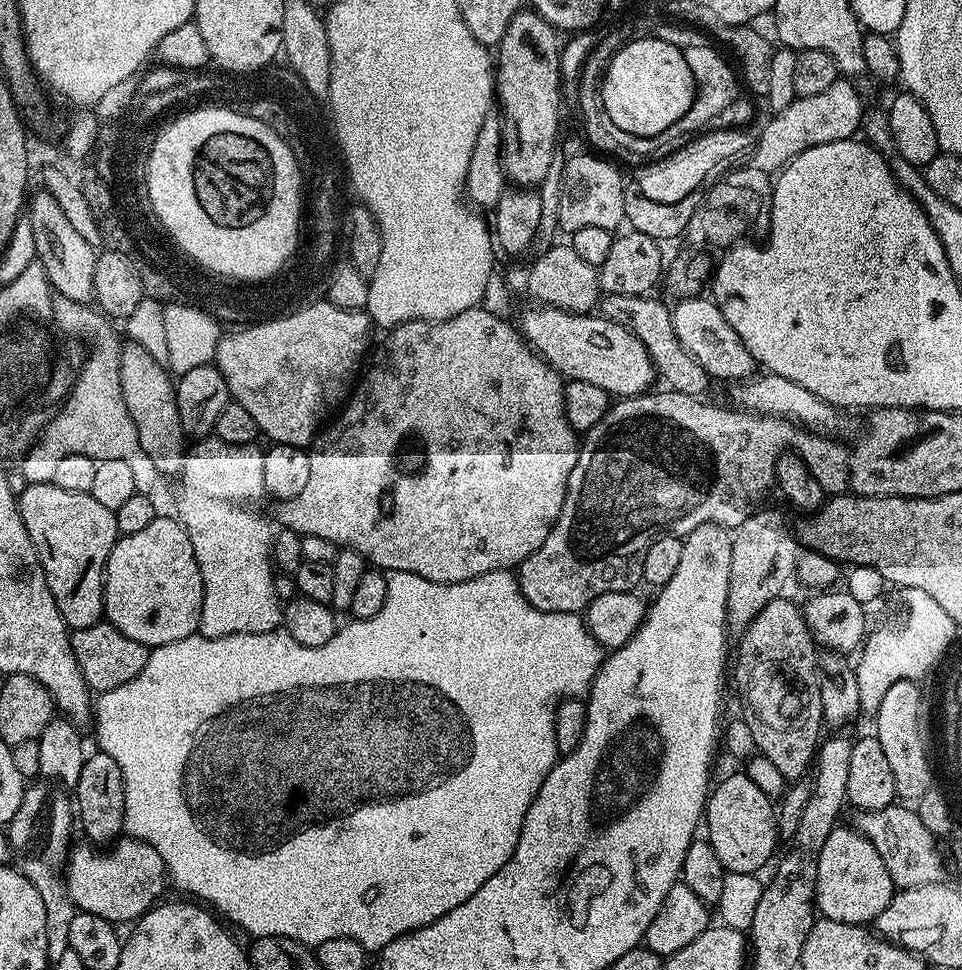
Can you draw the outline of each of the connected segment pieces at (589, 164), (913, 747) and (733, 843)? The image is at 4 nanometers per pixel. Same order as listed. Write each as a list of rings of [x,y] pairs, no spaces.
[[[600,154],[572,156],[563,161],[564,181],[560,195],[560,223],[568,234],[582,230],[582,226],[602,226],[619,229],[624,219],[624,189],[626,181],[620,177],[617,165]]]
[[[899,680],[886,690],[878,710],[874,714],[876,729],[874,735],[882,742],[882,750],[890,762],[890,771],[894,774],[896,795],[901,801],[915,802],[933,788],[932,764],[928,761],[928,752],[924,749],[924,736],[920,733],[920,687],[914,680]]]
[[[746,774],[728,776],[711,789],[706,801],[706,839],[714,846],[714,854],[718,854],[725,873],[760,872],[759,868],[771,858],[778,845],[776,814],[773,797],[762,794]]]

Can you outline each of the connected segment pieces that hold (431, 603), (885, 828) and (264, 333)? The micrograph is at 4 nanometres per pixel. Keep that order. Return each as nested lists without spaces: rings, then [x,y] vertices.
[[[508,570],[482,574],[478,578],[470,578],[466,582],[457,584],[430,582],[418,574],[409,572],[391,573],[386,586],[386,606],[382,606],[382,610],[378,610],[378,614],[374,614],[374,618],[353,619],[351,623],[345,628],[344,625],[337,627],[334,638],[330,638],[330,642],[326,642],[326,646],[314,646],[313,648],[294,642],[294,638],[290,638],[290,634],[283,630],[263,632],[262,634],[230,634],[222,638],[206,638],[197,634],[187,636],[178,642],[164,644],[160,648],[153,648],[149,651],[146,666],[142,666],[142,674],[138,674],[138,678],[126,682],[126,686],[118,686],[118,690],[101,692],[95,697],[94,725],[96,724],[96,740],[100,743],[97,744],[99,751],[110,754],[122,770],[124,793],[126,794],[124,832],[131,839],[146,842],[150,846],[154,846],[154,850],[158,850],[158,854],[162,856],[167,879],[171,883],[173,880],[182,891],[189,892],[192,895],[189,897],[199,898],[201,901],[209,900],[209,902],[204,902],[211,905],[229,925],[237,924],[238,927],[245,928],[250,934],[249,937],[285,936],[309,946],[330,942],[330,938],[350,938],[354,942],[358,942],[365,952],[376,954],[381,948],[394,942],[394,938],[424,928],[427,924],[433,924],[438,918],[450,914],[450,910],[454,910],[454,906],[462,906],[462,902],[466,902],[466,898],[473,896],[486,881],[494,878],[494,874],[498,874],[498,870],[502,870],[502,866],[506,866],[510,854],[514,854],[514,846],[518,846],[526,810],[530,810],[530,802],[538,794],[546,774],[556,765],[558,759],[554,742],[556,707],[562,700],[583,697],[592,687],[596,671],[602,663],[602,649],[600,643],[590,634],[583,615],[574,612],[543,612],[530,606],[530,602],[526,602],[526,598],[522,594],[519,579]]]
[[[893,802],[882,810],[860,812],[854,821],[856,831],[865,836],[878,850],[882,862],[886,862],[886,870],[890,870],[890,878],[897,889],[913,888],[938,884],[945,879],[944,860],[940,857],[937,837],[922,826],[922,818],[911,807],[900,802]]]
[[[319,302],[307,307],[307,312],[299,311],[289,316],[263,320],[261,324],[232,330],[229,336],[228,333],[221,335],[214,363],[222,378],[226,378],[229,397],[254,417],[261,433],[265,437],[268,435],[272,444],[289,444],[307,449],[317,435],[316,423],[324,419],[327,421],[353,391],[358,373],[373,347],[372,332],[374,325],[367,311],[351,312],[327,302]]]

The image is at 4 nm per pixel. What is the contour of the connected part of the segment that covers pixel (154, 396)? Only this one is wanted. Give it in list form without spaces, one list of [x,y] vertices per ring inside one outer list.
[[[133,342],[125,343],[120,350],[120,393],[126,402],[126,410],[134,422],[134,430],[138,430],[138,442],[142,442],[142,450],[146,450],[150,462],[154,462],[154,466],[160,471],[161,477],[179,477],[180,473],[184,471],[186,451],[184,440],[186,441],[186,433],[178,414],[178,402],[176,401],[173,377],[142,346]]]

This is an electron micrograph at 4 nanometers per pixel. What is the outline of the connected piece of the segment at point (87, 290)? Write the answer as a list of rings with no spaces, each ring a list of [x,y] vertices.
[[[47,190],[34,192],[26,206],[26,220],[33,230],[35,259],[44,268],[47,280],[59,295],[74,302],[88,304],[93,299],[97,249],[74,230],[51,193]]]

